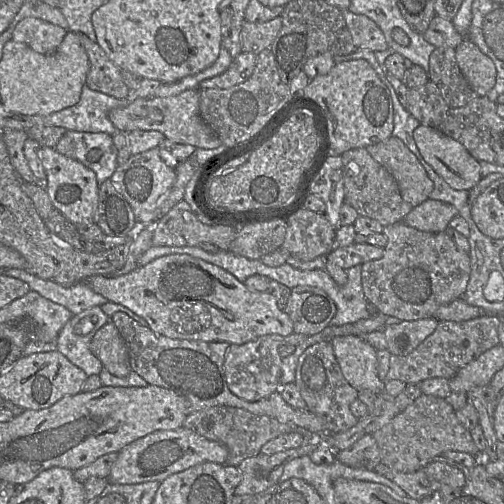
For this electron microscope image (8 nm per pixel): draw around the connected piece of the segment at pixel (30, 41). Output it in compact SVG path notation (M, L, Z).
M25 17L15 26L12 40L27 44L41 54L53 54L60 46L68 29L36 17Z

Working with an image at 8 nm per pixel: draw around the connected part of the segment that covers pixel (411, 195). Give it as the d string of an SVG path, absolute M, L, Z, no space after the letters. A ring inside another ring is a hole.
M395 136L366 147L372 158L391 173L403 200L413 208L429 199L434 183L417 157Z

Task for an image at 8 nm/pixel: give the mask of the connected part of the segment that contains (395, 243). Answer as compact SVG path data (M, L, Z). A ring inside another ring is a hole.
M400 221L385 226L382 233L387 238L383 256L362 264L361 272L366 299L379 313L401 321L433 318L439 307L463 297L470 278L470 255L459 248L446 232L423 232Z

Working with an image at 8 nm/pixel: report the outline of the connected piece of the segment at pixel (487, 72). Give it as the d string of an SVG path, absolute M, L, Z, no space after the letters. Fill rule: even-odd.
M467 37L456 47L456 62L479 97L486 96L494 87L497 75L494 62Z

